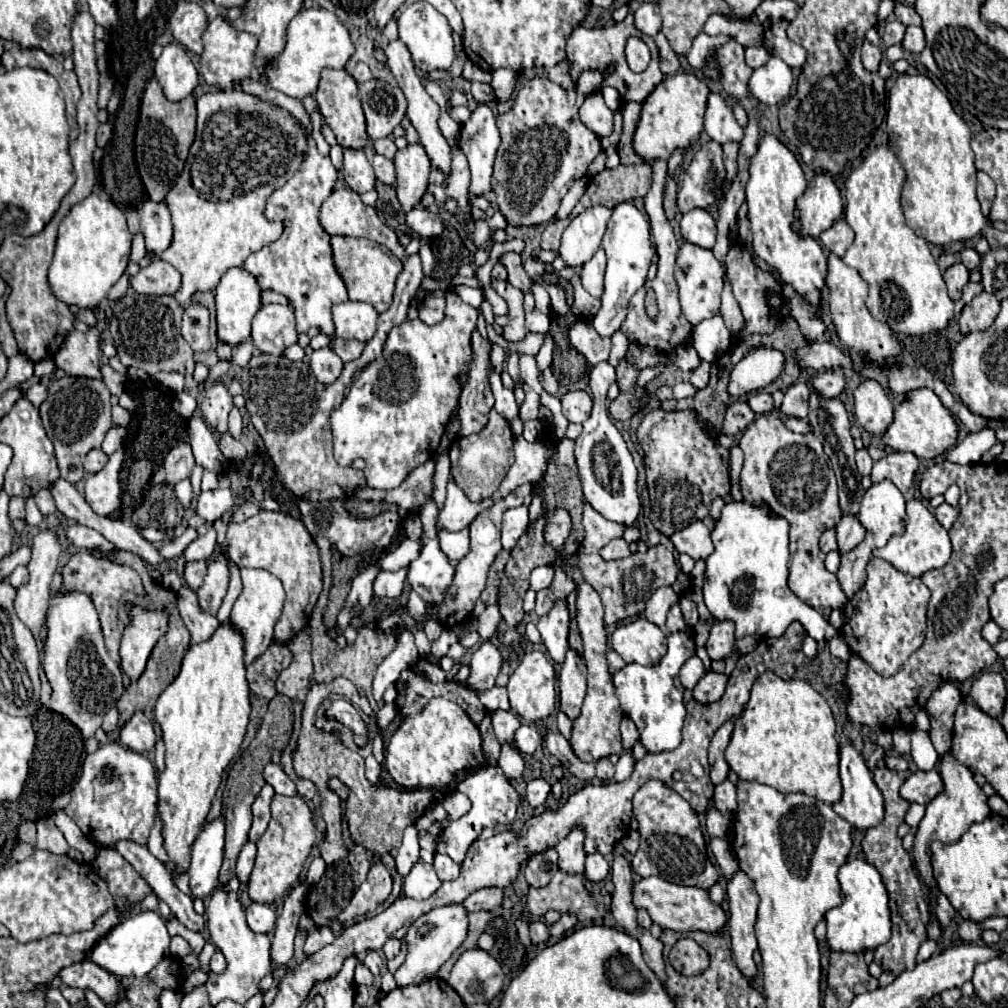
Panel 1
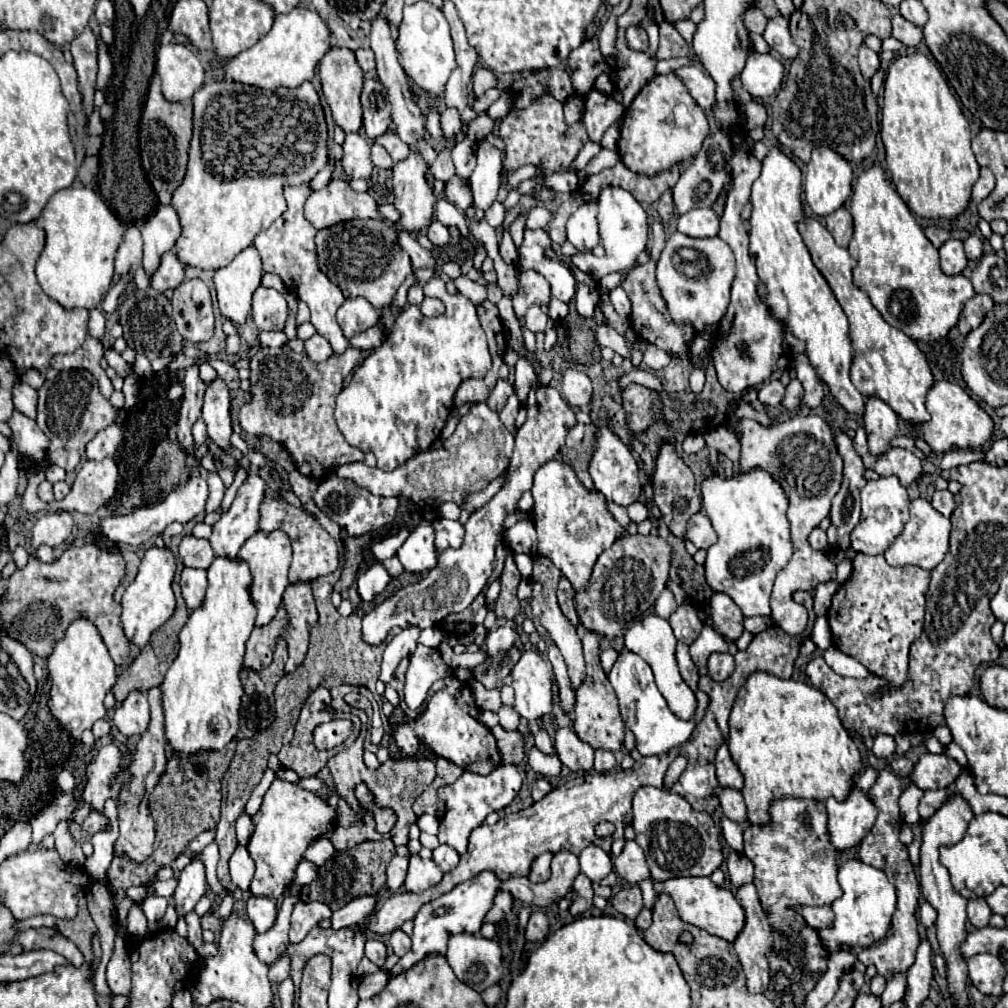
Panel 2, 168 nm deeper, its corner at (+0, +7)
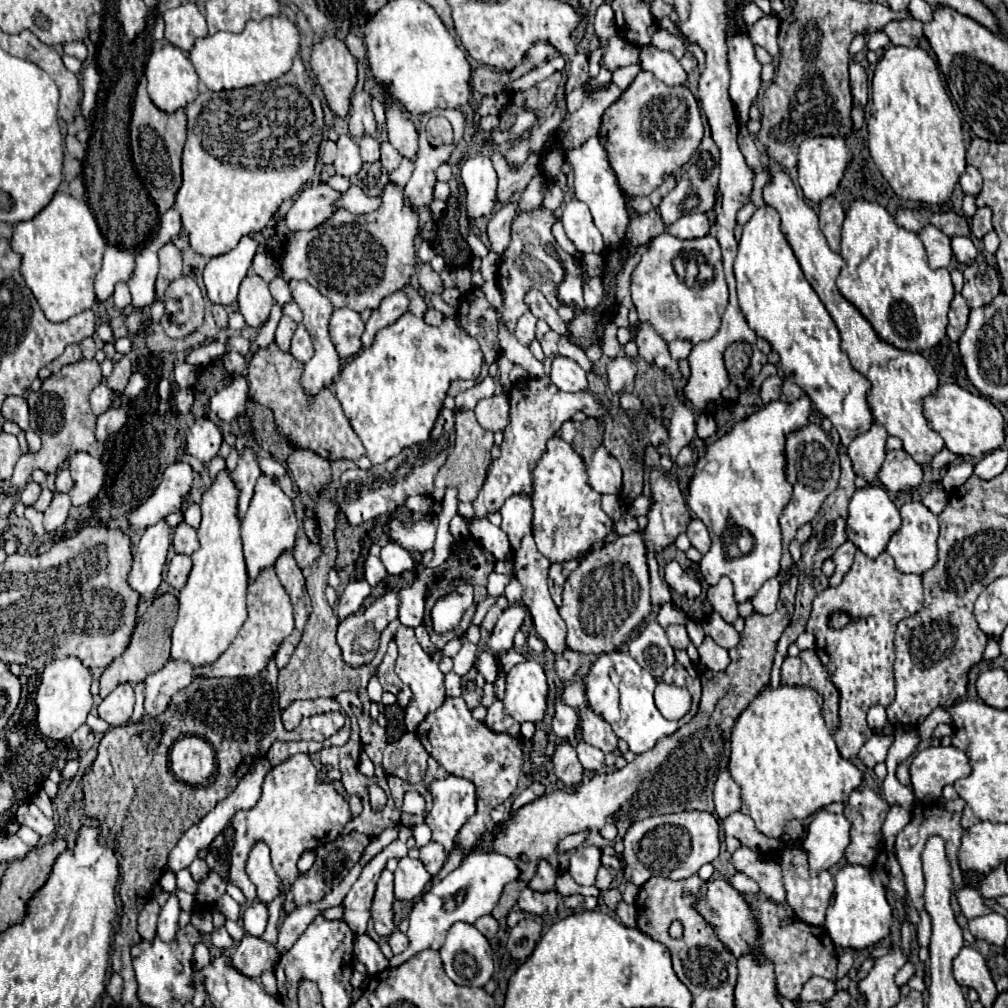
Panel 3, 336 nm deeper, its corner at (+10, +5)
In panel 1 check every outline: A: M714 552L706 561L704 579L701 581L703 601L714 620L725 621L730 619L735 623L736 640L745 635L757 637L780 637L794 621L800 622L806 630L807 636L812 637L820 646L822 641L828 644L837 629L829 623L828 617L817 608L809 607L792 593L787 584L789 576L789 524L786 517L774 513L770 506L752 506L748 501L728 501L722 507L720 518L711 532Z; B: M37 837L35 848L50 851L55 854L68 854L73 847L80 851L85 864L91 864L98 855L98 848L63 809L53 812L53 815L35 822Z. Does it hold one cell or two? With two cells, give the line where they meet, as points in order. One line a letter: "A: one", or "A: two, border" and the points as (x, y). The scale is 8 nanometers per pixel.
A: one
B: two, border (51, 815), (55, 826), (70, 847)

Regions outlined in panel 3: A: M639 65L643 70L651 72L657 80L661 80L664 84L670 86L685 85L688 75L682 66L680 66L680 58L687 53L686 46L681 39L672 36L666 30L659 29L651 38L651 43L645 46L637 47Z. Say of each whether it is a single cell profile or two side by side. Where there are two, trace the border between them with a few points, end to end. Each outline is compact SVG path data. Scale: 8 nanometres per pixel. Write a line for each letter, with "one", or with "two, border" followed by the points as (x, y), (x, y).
A: two, border (650, 43), (659, 49), (669, 51), (678, 61)

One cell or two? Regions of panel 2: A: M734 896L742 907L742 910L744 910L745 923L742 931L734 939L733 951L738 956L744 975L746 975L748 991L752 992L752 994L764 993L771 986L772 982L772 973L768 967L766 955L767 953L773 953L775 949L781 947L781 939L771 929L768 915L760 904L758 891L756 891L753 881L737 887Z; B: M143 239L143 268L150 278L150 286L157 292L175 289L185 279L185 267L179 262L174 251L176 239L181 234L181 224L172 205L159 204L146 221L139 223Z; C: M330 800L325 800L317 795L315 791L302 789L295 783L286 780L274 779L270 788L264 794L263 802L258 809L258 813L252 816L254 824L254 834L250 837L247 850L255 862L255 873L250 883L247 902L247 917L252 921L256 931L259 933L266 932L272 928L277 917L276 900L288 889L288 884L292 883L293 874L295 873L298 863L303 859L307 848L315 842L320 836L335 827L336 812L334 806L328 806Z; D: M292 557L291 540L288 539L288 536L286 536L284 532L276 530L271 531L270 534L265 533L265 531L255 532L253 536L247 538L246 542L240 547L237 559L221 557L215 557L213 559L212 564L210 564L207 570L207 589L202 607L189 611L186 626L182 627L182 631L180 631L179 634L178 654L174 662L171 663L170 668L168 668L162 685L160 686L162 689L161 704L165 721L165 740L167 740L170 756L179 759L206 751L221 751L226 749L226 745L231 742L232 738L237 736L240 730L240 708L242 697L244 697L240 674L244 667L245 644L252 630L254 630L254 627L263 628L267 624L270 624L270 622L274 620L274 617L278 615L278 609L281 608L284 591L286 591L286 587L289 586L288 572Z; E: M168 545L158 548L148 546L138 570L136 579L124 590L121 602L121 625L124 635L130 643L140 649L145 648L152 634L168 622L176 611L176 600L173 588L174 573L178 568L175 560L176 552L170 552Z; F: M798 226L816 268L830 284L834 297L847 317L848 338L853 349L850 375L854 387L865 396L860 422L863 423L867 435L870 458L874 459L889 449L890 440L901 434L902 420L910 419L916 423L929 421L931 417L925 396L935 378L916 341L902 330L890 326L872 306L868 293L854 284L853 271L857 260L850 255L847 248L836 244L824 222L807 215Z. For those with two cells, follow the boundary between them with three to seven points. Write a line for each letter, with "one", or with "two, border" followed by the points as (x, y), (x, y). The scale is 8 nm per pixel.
A: one
B: two, border (173, 249), (171, 248), (161, 256), (157, 267), (149, 277)
C: two, border (248, 894), (264, 895), (274, 899)
D: two, border (237, 560), (241, 560), (246, 565), (251, 578), (248, 593), (256, 610), (255, 626)
E: one
F: two, border (865, 397), (877, 395), (901, 420)

